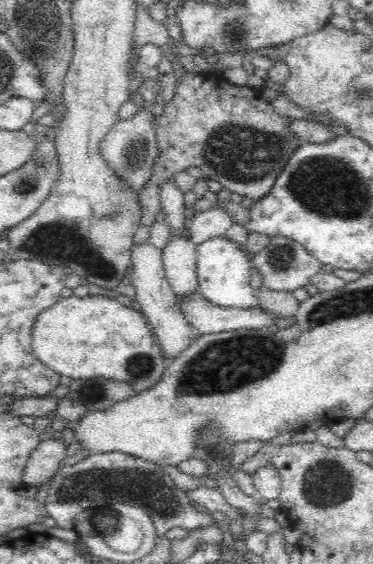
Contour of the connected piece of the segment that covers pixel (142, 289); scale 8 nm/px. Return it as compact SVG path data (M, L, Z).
M150 242L133 247L131 251L132 262L132 284L135 289L135 306L154 329L154 337L160 343L159 348L163 357L168 363L180 357L183 352L193 345L197 340L194 329L182 314L181 309L176 305L174 294L166 279L162 267L162 250L156 248Z

